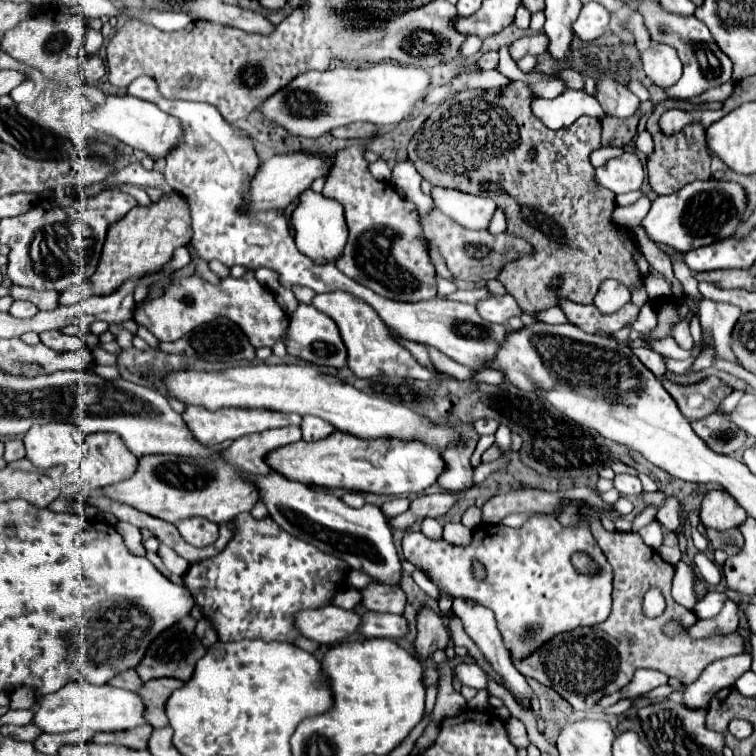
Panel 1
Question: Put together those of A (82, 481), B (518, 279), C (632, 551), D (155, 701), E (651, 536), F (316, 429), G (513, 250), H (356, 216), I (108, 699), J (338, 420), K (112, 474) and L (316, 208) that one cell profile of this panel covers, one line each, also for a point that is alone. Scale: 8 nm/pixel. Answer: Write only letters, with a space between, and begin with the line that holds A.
A K
B
C
D
E
F
G
H
I
J
L

